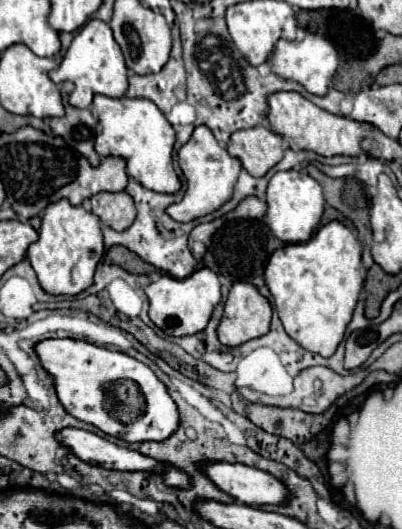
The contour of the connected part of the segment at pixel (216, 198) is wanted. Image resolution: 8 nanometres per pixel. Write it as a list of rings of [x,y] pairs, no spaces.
[[[203,125],[195,127],[191,139],[179,149],[177,161],[187,179],[187,191],[185,191],[181,203],[167,207],[165,213],[171,219],[175,219],[179,223],[189,223],[197,217],[217,211],[225,201],[231,199],[233,185],[241,171],[241,163],[235,157],[231,157],[223,145],[217,143],[217,139],[213,137],[213,133],[207,127],[203,127]]]

